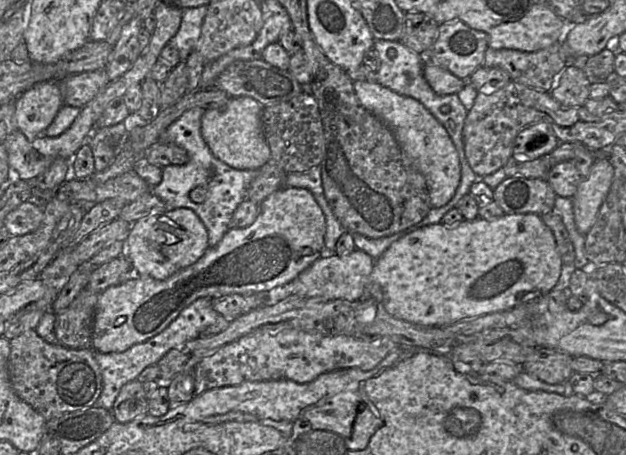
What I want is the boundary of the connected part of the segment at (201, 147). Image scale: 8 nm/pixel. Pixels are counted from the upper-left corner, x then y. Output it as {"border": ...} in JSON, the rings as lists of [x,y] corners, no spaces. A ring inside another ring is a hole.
{"border":[[[195,107],[184,112],[161,135],[158,142],[174,143],[187,151],[189,161],[185,165],[172,165],[162,168],[162,181],[152,188],[152,194],[159,197],[167,210],[187,208],[194,211],[207,229],[208,247],[216,246],[225,233],[231,228],[231,220],[237,207],[247,199],[250,183],[261,174],[256,170],[234,169],[217,159],[210,151],[201,134],[201,118],[204,108]],[[196,187],[207,190],[206,200],[195,203],[190,199],[189,193]]]}

